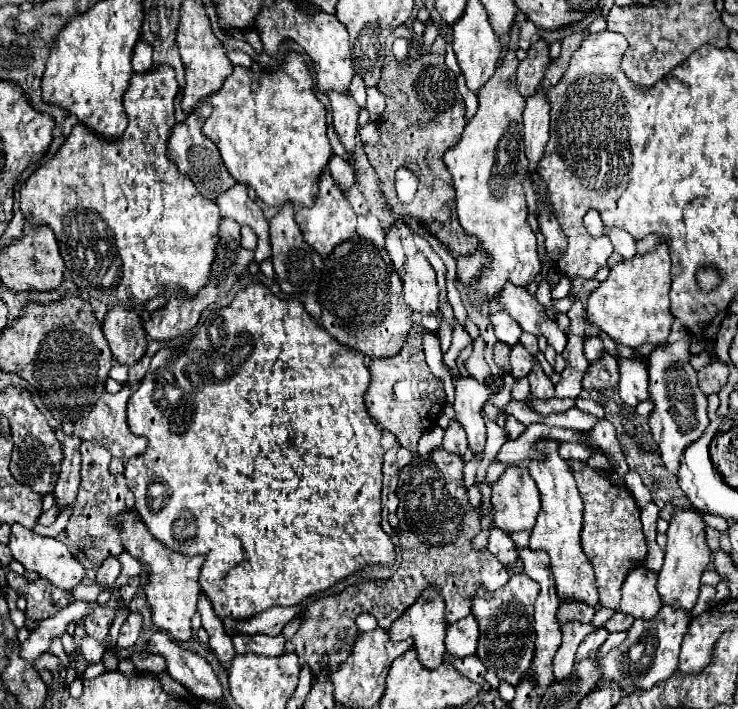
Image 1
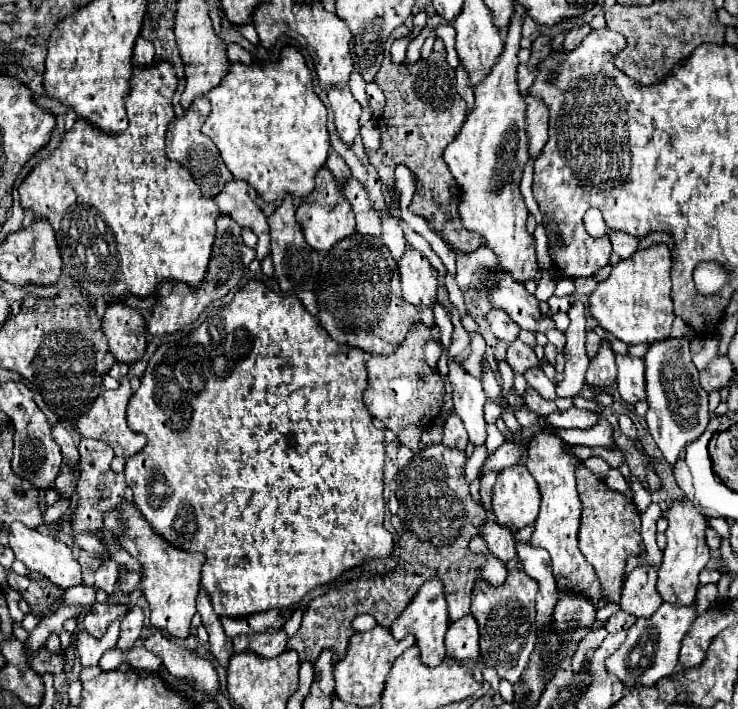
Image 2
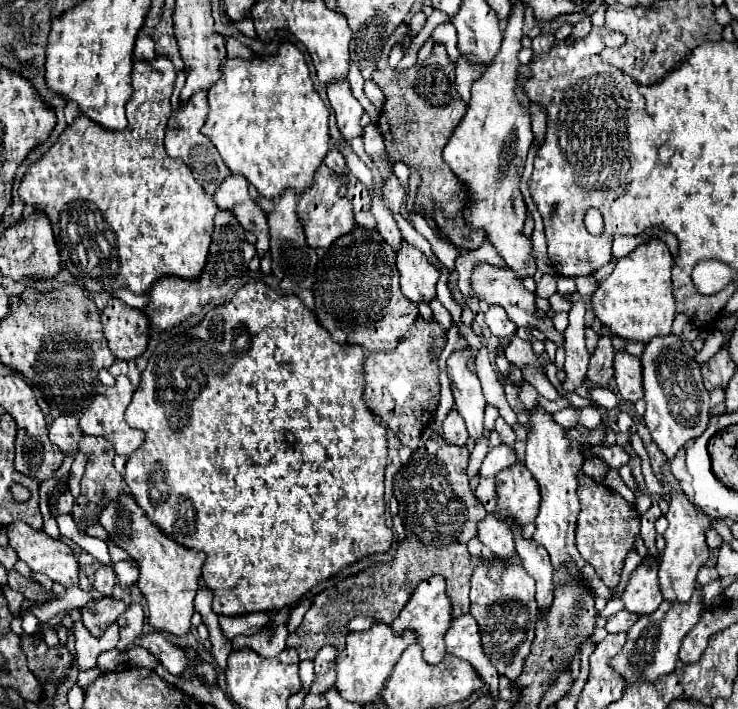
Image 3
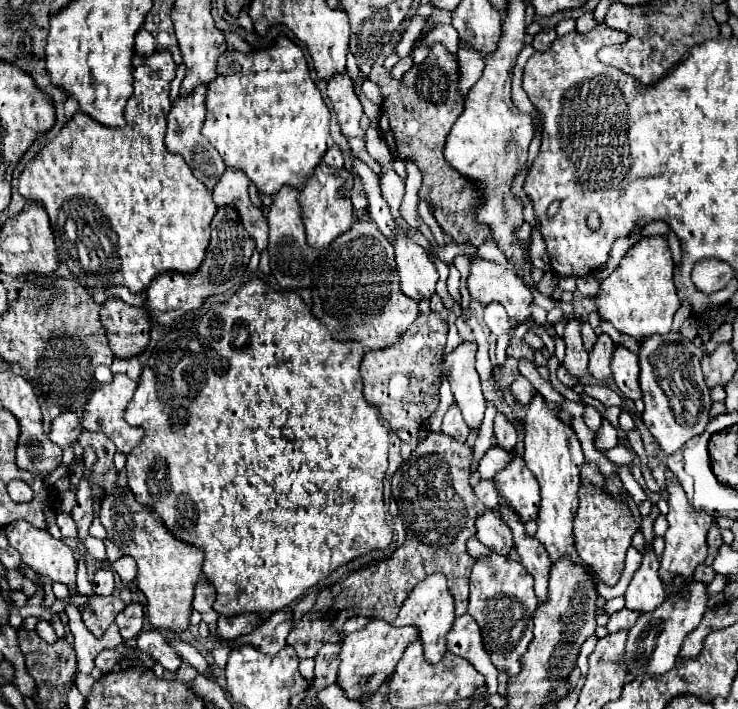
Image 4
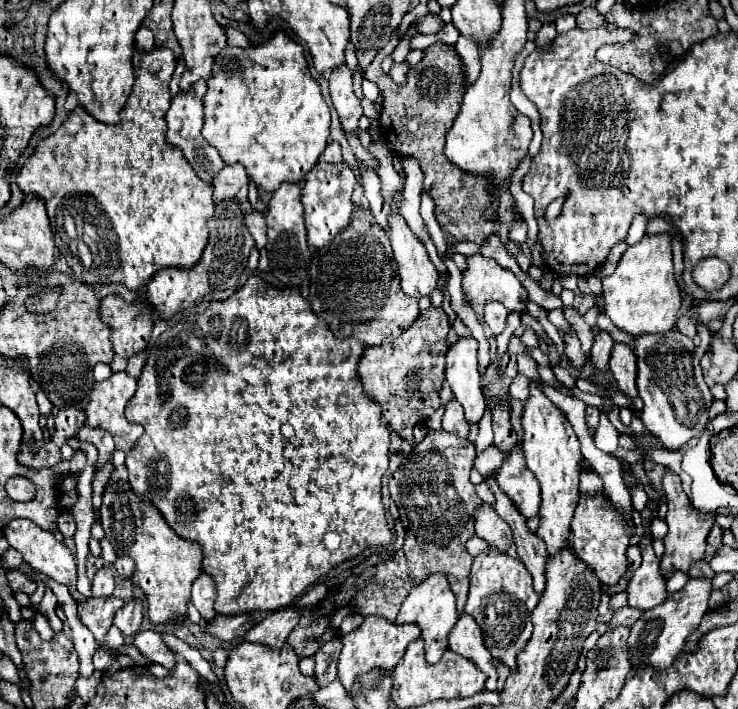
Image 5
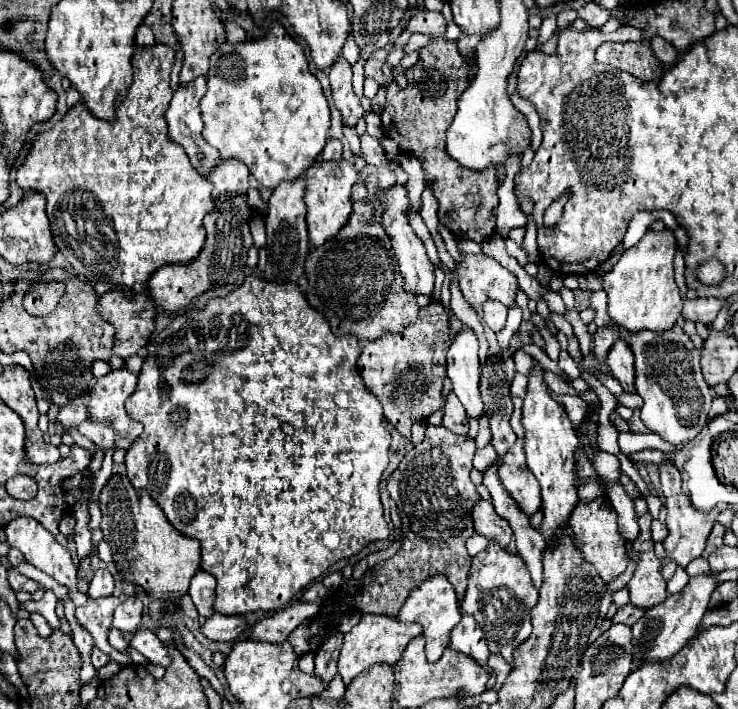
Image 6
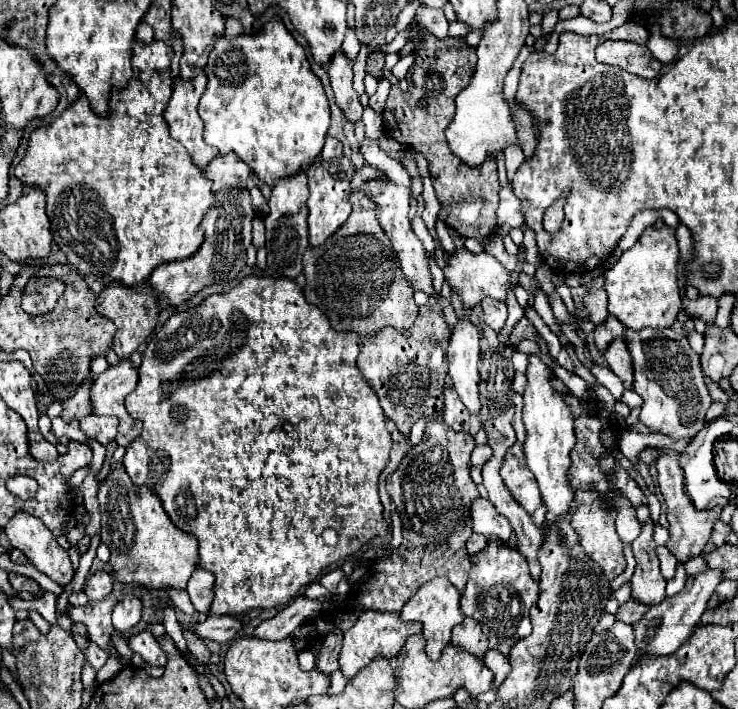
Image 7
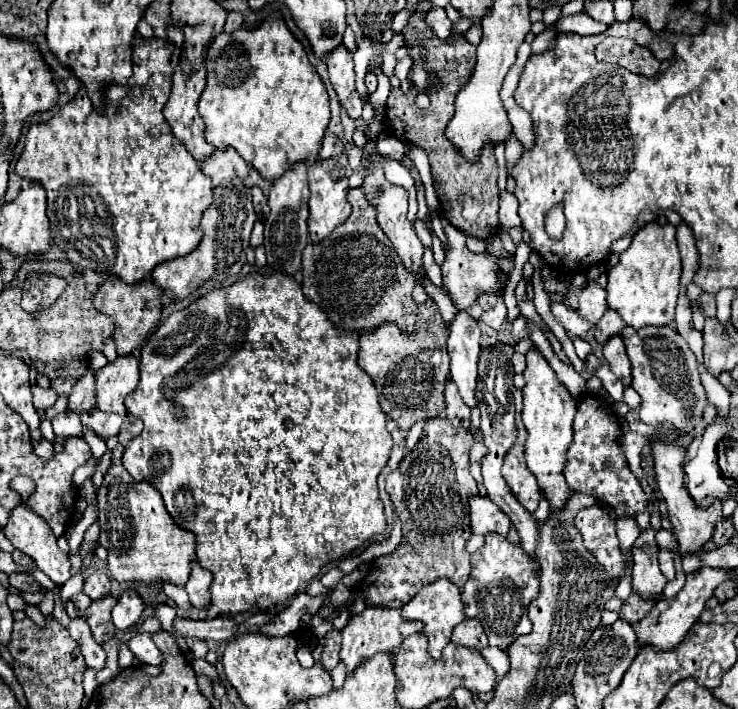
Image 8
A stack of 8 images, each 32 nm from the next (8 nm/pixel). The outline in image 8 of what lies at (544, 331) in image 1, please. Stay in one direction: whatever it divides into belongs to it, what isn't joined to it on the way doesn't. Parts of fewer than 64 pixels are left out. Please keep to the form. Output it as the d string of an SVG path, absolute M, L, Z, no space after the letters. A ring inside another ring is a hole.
M442 218L442 224L444 224L446 236L450 240L450 248L444 248L446 260L442 264L442 276L444 276L444 286L448 288L454 306L468 310L480 294L484 294L484 292L500 294L504 290L504 280L500 278L500 272L502 272L500 262L488 252L484 252L484 254L470 252L466 248L466 236L462 236L462 232L458 228L454 230L452 224L446 224L446 218Z

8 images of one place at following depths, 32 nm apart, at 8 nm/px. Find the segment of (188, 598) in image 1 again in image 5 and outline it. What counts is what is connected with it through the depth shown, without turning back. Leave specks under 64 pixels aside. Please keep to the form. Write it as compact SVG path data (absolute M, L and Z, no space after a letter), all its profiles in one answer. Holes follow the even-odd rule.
M112 482L112 486L108 486L102 496L100 522L106 538L114 548L118 548L118 556L130 556L136 562L132 582L146 594L150 622L168 624L186 620L192 580L196 580L202 572L202 550L198 544L176 536L174 530L162 520L160 512L148 500L138 498L128 482Z

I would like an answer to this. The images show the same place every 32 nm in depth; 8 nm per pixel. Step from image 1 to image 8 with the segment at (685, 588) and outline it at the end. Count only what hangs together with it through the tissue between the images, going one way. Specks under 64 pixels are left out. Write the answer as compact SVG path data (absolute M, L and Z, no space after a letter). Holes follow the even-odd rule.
M654 442L652 444L652 458L654 458L656 484L658 484L658 490L664 498L664 502L666 502L666 508L668 508L668 518L672 524L672 532L676 536L678 554L680 554L680 558L684 558L686 554L696 554L712 538L716 522L722 520L722 504L714 502L710 508L696 508L696 504L692 502L692 496L688 496L688 492L684 488L684 472L682 472L684 450L678 448L674 442L672 444Z

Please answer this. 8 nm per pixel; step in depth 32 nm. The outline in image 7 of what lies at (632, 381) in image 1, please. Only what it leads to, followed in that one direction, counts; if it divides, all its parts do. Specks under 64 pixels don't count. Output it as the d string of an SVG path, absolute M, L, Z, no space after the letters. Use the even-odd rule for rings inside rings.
M616 338L604 352L604 358L610 370L622 380L624 388L632 390L632 356L626 348L626 342L622 338Z

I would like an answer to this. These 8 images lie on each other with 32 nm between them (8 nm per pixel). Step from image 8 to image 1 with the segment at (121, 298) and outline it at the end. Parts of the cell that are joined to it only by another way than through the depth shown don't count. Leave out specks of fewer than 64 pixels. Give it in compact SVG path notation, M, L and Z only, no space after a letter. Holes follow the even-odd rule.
M114 306L112 310L108 310L102 332L118 364L132 366L144 356L146 334L140 316L134 310L128 310L124 306Z

